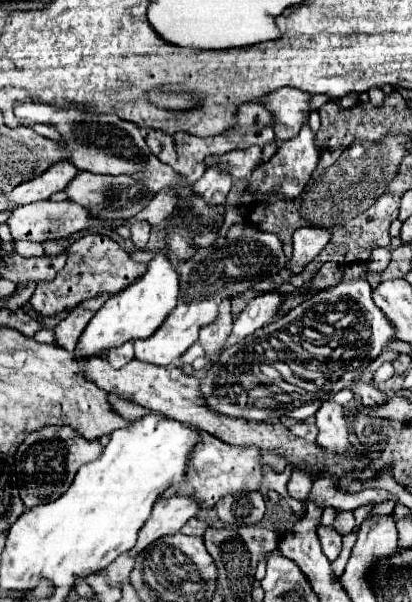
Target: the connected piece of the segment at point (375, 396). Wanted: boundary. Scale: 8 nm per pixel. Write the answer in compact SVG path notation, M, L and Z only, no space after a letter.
M357 381L351 387L351 391L363 399L365 407L377 407L377 405L383 405L387 401L387 395L383 391L379 391L377 387L373 387L369 383L363 383L363 381Z

